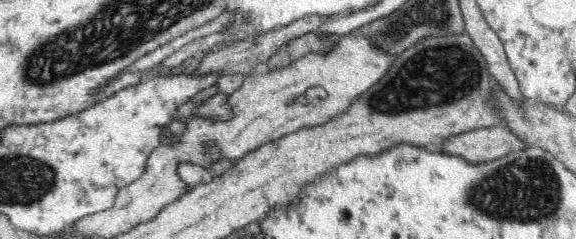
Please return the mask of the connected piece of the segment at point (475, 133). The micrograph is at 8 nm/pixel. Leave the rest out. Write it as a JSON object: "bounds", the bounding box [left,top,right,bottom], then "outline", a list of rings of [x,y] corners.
{"bounds":[441,124,526,164],"outline":[[[497,124],[449,137],[443,141],[441,151],[451,156],[462,156],[469,164],[477,164],[489,163],[489,160],[497,160],[509,152],[525,148],[526,144],[508,126]]]}

